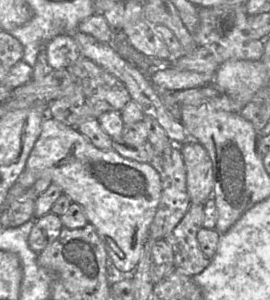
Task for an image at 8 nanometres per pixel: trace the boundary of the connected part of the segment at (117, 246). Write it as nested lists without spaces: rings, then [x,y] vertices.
[[[46,117],[25,170],[35,179],[50,179],[61,187],[72,202],[82,206],[88,222],[95,226],[105,244],[110,263],[116,269],[125,273],[135,270],[162,193],[160,175],[150,163],[124,158],[114,150],[101,150],[76,127]]]

